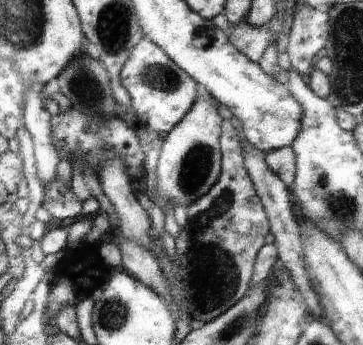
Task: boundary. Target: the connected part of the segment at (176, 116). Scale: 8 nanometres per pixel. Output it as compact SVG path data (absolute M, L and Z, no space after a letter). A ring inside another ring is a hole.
M148 37L133 49L128 63L118 76L130 95L131 106L136 116L140 117L141 125L148 126L160 135L166 135L172 127L184 120L198 97L197 81Z

